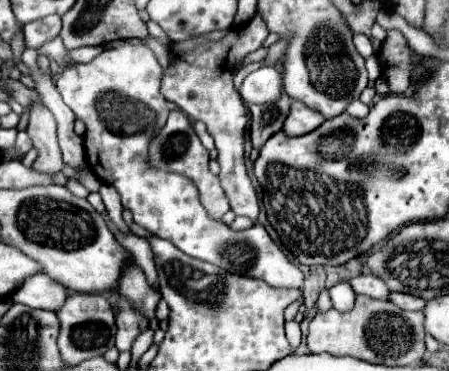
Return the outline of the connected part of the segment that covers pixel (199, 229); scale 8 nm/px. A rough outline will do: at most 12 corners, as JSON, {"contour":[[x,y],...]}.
{"contour":[[146,44],[68,64],[58,90],[86,162],[134,222],[184,254],[300,288],[264,226],[212,222],[146,164],[168,118]]}

